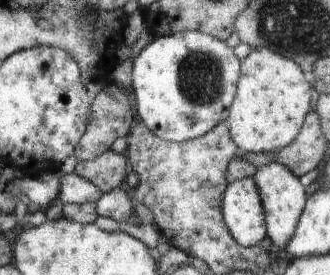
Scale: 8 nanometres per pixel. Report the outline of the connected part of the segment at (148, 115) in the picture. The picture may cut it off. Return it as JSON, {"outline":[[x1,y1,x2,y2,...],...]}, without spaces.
{"outline":[[182,30,170,36,159,35,140,53,133,56,131,86,136,95,136,110,140,120,157,138,167,142,187,142,202,137,229,119,240,84,240,62,226,41,212,38,204,32]]}

